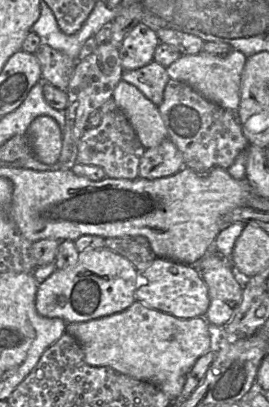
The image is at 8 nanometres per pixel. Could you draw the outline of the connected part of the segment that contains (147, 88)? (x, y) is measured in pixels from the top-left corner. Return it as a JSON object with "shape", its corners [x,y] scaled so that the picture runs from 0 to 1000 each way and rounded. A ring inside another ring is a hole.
{"shape":[[[565,147],[535,165],[457,174],[454,197],[498,209],[580,260],[606,248],[610,221],[632,189],[621,170]]]}

